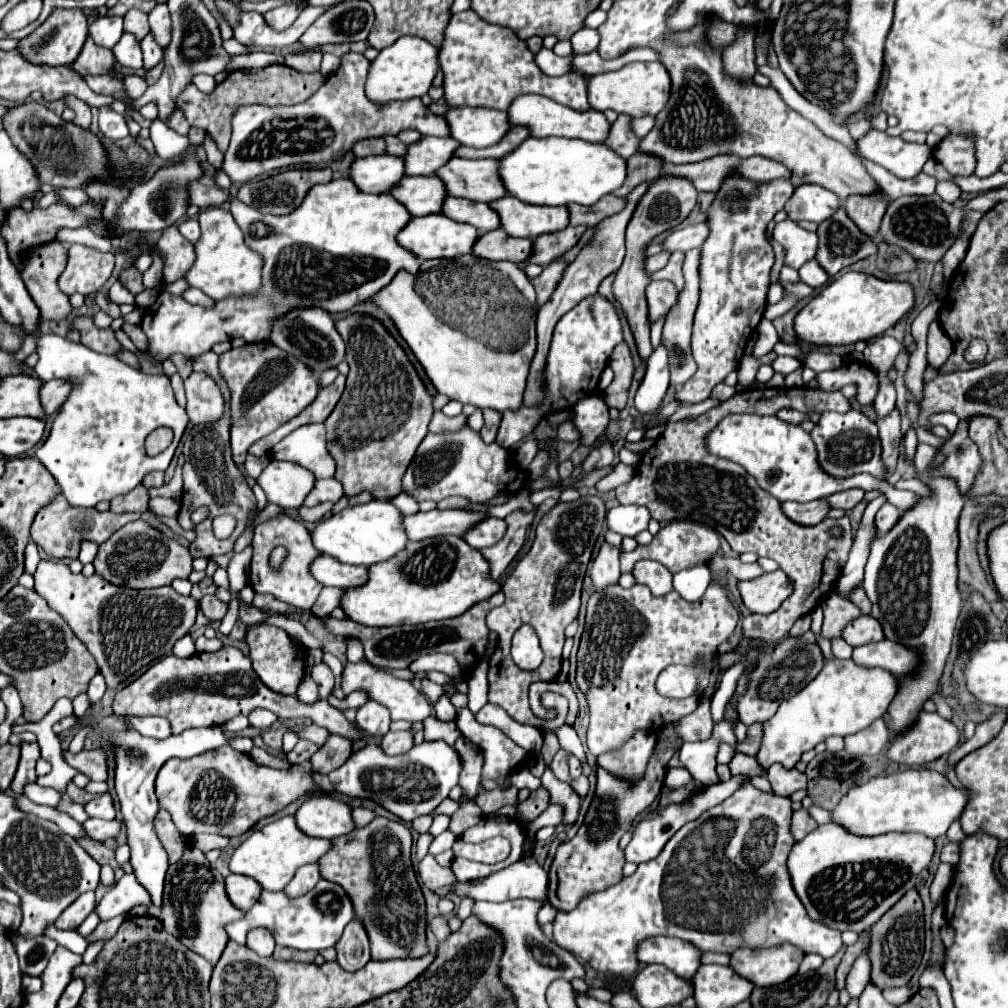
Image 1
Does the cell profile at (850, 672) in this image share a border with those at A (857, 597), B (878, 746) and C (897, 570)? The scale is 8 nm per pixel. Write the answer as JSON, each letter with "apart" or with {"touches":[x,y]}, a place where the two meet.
{"A":"apart","B":{"touches":[866,726]},"C":{"touches":[894,698]}}

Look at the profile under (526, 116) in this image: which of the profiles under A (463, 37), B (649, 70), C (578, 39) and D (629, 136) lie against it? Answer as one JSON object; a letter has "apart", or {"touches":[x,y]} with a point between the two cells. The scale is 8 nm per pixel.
{"A":{"touches":[548,99]},"B":{"touches":[597,110]},"C":"apart","D":{"touches":[610,132]}}

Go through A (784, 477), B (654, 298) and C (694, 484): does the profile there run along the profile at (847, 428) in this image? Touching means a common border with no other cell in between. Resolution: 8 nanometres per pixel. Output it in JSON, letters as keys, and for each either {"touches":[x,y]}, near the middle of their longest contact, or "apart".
{"A":{"touches":[835,475]},"B":"apart","C":{"touches":[836,412]}}

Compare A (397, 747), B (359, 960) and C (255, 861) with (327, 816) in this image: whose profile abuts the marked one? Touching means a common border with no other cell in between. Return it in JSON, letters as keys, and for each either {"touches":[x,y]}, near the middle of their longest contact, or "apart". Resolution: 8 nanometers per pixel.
{"A":"apart","B":"apart","C":{"touches":[307,833]}}

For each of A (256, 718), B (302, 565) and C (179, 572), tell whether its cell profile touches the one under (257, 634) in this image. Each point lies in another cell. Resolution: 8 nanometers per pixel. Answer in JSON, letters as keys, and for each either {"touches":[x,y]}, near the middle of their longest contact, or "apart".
{"A":"apart","B":"apart","C":"apart"}

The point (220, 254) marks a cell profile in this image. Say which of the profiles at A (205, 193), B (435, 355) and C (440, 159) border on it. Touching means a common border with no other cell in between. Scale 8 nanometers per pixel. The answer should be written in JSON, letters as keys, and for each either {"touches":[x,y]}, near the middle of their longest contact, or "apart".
{"A":{"touches":[210,206]},"B":"apart","C":"apart"}

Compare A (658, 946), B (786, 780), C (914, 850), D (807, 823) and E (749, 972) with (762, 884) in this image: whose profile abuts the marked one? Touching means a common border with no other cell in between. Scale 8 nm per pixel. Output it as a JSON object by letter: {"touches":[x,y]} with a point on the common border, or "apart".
{"A":{"touches":[666,936]},"B":{"touches":[781,795]},"C":{"touches":[799,897]},"D":{"touches":[791,829]},"E":{"touches":[771,946]}}

